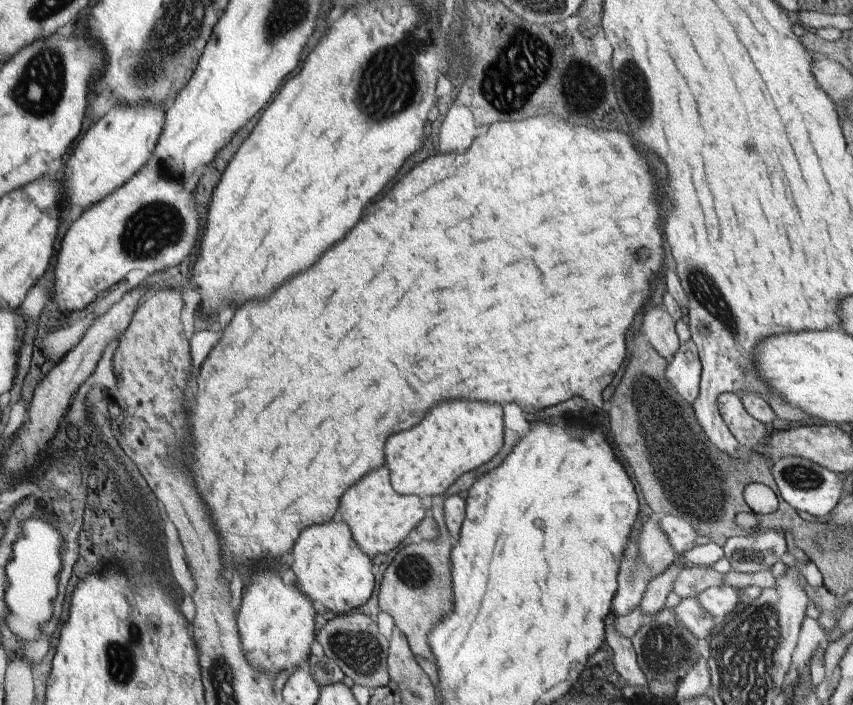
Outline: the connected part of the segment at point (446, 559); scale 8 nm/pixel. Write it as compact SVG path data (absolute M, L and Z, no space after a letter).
M478 469L466 472L452 484L442 496L432 497L432 510L430 514L437 520L441 534L435 541L422 541L404 546L392 558L389 566L383 573L380 590L378 592L379 608L388 612L407 638L409 647L415 655L423 656L432 662L433 654L427 641L427 632L440 620L440 617L451 611L452 604L452 577L449 567L451 550L454 542L449 536L444 520L443 504L450 495L456 495L469 488L482 476Z

